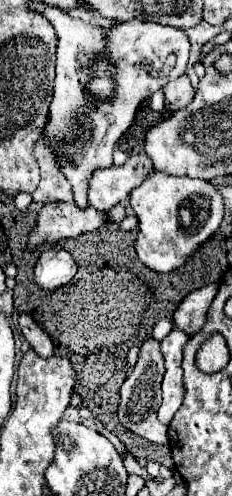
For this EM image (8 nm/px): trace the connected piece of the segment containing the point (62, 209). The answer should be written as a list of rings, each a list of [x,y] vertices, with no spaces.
[[[50,202],[38,212],[38,222],[28,236],[28,250],[34,252],[42,244],[58,244],[100,228],[106,220],[104,212],[94,208],[80,210],[74,202]]]

